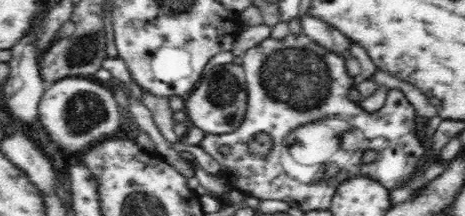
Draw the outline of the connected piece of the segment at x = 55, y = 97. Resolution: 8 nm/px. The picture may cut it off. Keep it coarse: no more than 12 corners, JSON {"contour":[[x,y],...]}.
{"contour":[[88,76],[47,85],[38,120],[76,154],[120,136],[114,94]]}

